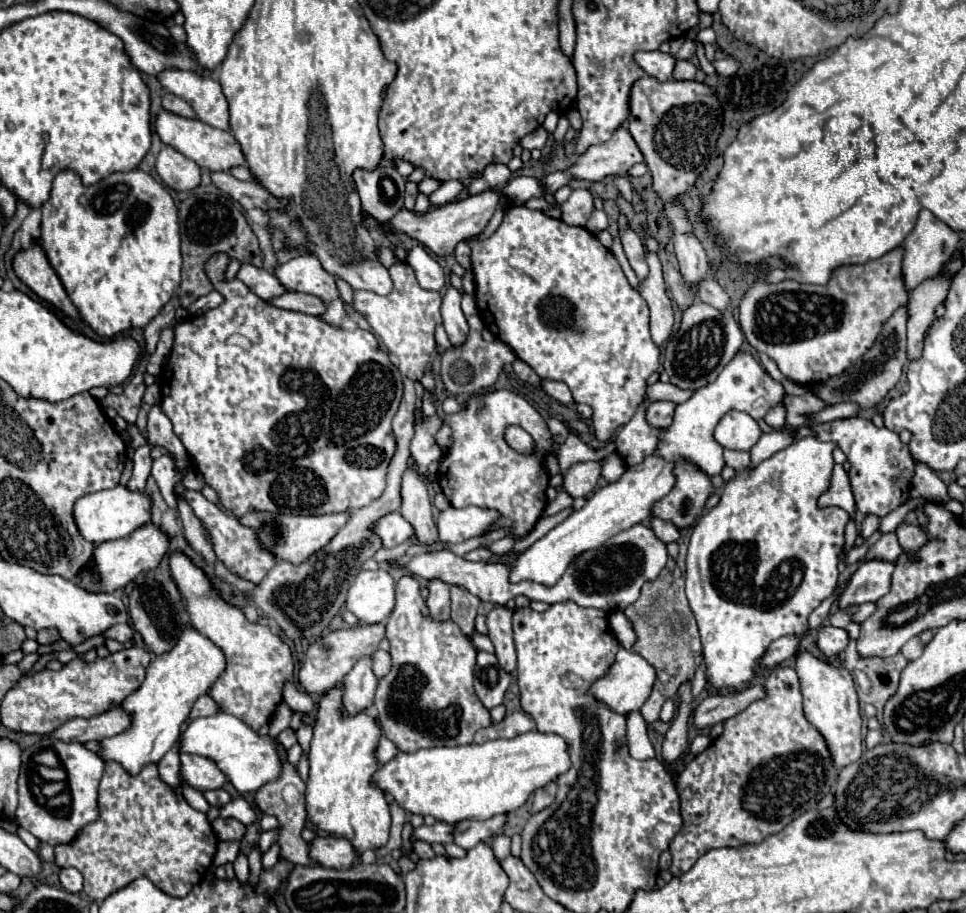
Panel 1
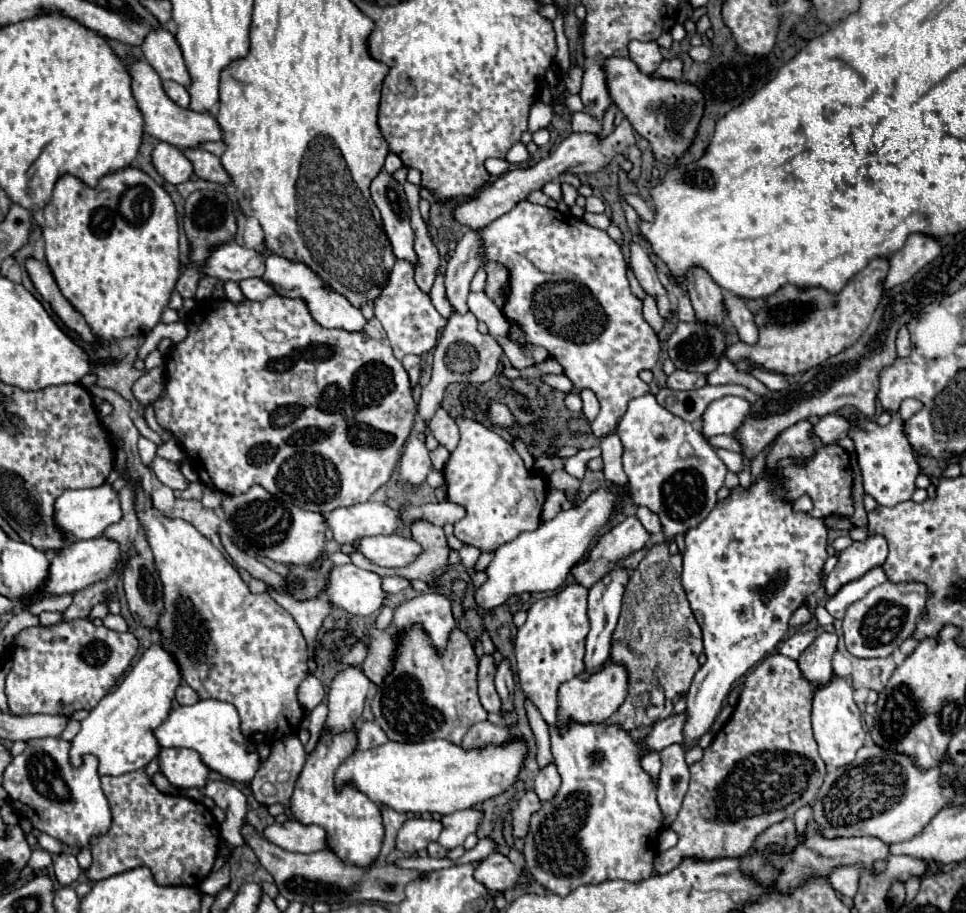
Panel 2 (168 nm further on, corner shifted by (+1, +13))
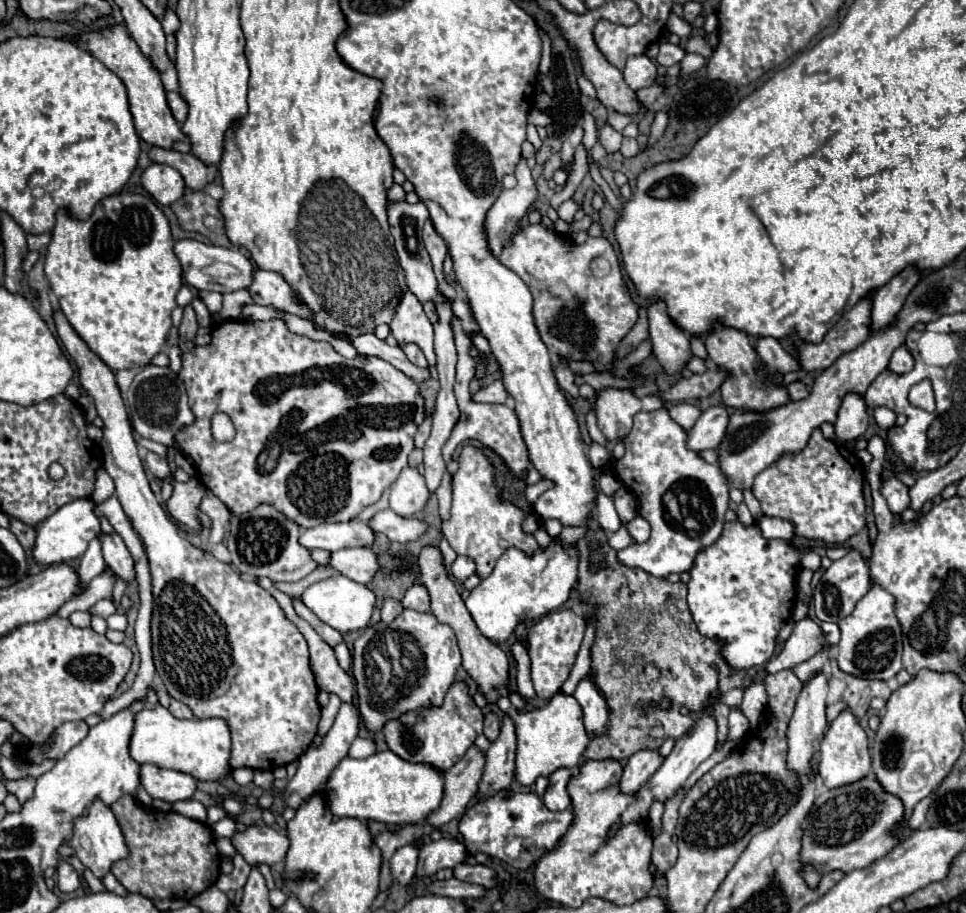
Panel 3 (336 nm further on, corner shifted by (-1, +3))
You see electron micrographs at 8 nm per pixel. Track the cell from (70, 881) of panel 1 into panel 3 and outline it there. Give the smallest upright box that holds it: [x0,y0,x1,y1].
[56,861,80,893]

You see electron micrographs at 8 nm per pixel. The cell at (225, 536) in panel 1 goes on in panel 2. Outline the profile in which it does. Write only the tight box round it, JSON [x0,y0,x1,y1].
[154,457,190,491]

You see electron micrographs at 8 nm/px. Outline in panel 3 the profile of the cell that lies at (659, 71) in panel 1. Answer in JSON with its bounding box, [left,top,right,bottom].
[622,55,656,91]

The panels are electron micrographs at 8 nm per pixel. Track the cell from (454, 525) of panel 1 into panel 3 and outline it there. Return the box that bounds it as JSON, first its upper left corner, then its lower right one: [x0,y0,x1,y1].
[368,509,426,543]

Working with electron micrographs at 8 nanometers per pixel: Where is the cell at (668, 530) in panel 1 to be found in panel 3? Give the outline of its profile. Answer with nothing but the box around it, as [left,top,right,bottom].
[626,515,650,543]

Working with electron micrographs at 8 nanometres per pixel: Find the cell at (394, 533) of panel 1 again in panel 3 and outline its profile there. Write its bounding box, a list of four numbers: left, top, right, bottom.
[298,521,376,551]

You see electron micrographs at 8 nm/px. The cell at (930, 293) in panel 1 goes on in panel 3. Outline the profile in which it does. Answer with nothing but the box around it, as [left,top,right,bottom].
[888,345,914,373]

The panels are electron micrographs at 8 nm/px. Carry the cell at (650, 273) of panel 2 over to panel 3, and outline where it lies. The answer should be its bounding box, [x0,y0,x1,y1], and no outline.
[648,301,690,375]

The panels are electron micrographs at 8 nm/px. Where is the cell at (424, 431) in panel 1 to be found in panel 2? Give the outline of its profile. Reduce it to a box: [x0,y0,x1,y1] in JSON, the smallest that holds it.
[400,437,434,487]

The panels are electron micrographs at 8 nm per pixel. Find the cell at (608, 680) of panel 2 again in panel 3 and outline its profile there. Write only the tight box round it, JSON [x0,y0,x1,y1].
[498,695,590,785]

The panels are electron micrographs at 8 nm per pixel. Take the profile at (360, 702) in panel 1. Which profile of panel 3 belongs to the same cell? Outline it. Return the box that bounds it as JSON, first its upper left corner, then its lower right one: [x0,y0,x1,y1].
[284,703,360,809]

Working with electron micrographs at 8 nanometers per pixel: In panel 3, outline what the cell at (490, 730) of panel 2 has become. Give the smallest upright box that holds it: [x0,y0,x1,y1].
[426,745,484,827]

